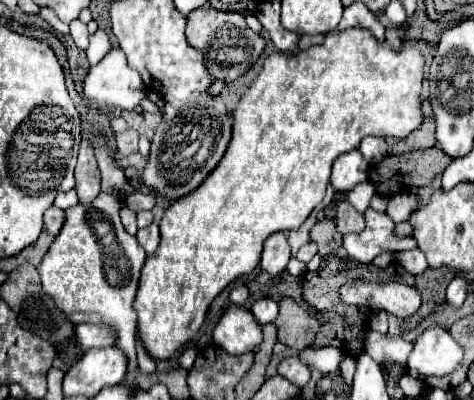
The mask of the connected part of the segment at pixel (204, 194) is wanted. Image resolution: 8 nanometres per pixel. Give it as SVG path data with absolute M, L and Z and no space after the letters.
M347 28L347 30L333 30L325 34L325 42L319 46L311 46L309 50L301 50L297 54L283 54L283 52L271 52L265 62L263 62L263 70L259 72L259 76L255 78L255 82L247 88L247 92L241 96L237 108L233 110L233 138L231 144L223 156L223 160L219 162L219 166L211 172L211 176L207 176L207 180L195 190L191 192L191 196L179 198L179 202L171 204L159 224L161 228L161 244L157 248L155 254L147 256L143 272L141 272L141 280L139 280L139 292L135 298L135 312L137 312L137 328L139 328L139 338L143 342L143 346L147 348L149 356L153 356L155 360L167 360L169 356L173 356L175 352L183 350L185 344L189 344L189 340L197 334L197 330L201 328L207 308L213 302L213 298L233 280L237 280L243 274L253 272L253 268L259 264L261 260L261 252L263 252L263 242L267 240L267 236L271 236L273 232L279 230L295 230L299 228L307 216L313 212L313 208L323 200L325 196L325 188L331 176L331 166L333 160L345 152L351 152L355 148L359 148L361 140L365 136L379 136L379 138L407 138L413 130L417 130L423 122L423 114L421 114L421 86L425 80L425 60L423 60L423 50L417 46L401 46L399 50L393 50L387 42L379 44L375 40L375 36L367 30L367 28Z

